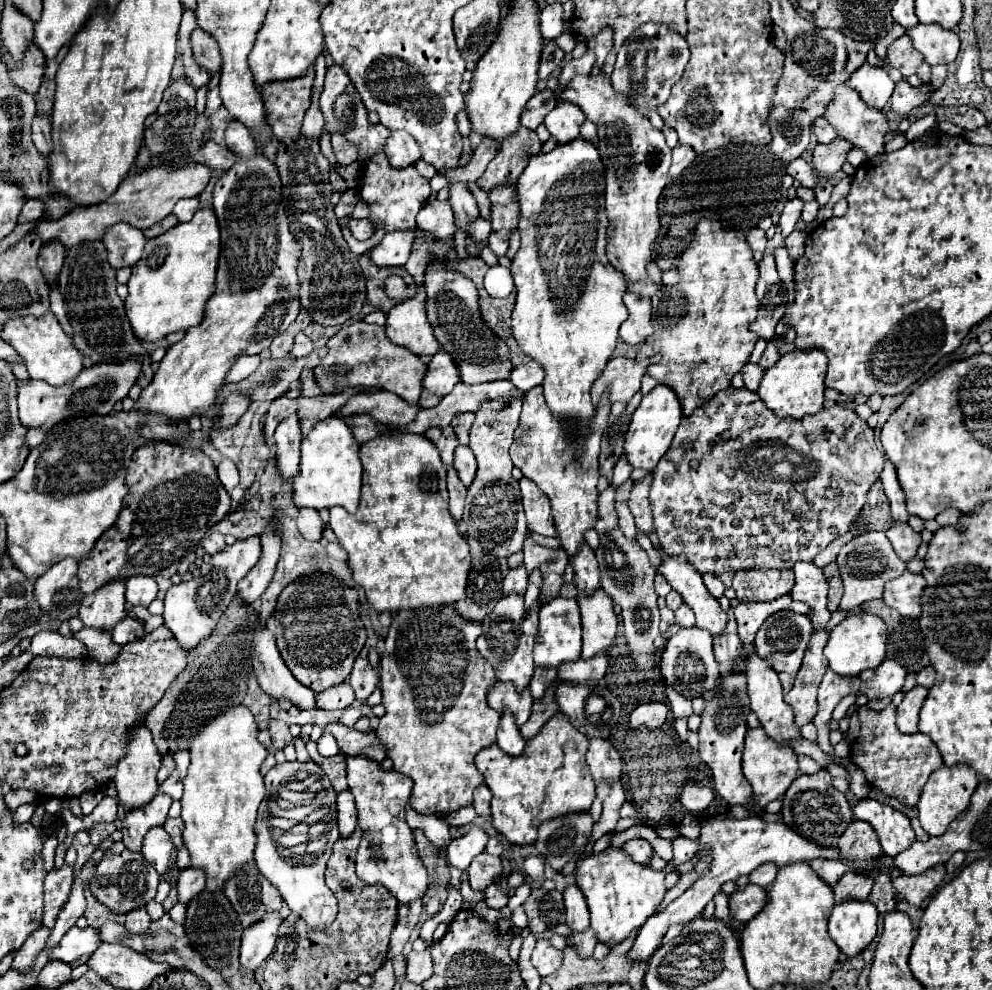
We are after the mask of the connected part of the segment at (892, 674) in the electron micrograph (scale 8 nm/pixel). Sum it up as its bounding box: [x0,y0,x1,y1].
[859,659,907,699]

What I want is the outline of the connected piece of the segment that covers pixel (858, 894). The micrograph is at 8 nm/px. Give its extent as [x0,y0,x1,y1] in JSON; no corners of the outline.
[833,871,873,903]

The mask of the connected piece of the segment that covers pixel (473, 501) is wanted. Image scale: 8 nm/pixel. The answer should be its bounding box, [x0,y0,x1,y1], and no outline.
[463,397,527,557]

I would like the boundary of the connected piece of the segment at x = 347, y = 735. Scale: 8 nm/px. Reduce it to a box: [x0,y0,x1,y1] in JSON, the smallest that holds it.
[327,723,387,761]

